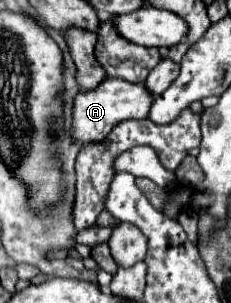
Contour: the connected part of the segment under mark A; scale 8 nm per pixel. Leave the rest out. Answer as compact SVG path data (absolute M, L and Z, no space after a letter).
M114 77L106 79L92 91L80 91L74 99L72 111L72 137L82 143L102 141L110 129L124 119L146 119L154 95L144 85L130 85L130 81L118 81Z

